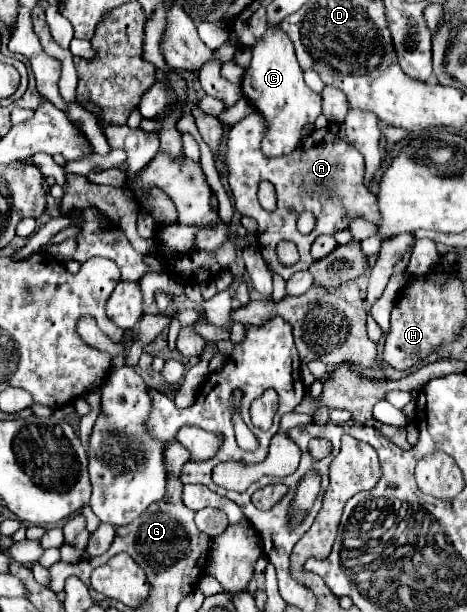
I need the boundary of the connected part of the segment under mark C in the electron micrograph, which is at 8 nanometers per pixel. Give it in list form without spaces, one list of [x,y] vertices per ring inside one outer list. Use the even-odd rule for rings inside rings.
[[[270,26],[268,34],[264,34],[252,46],[252,62],[244,76],[250,82],[254,94],[248,94],[254,108],[266,120],[266,136],[262,140],[262,150],[266,156],[284,156],[290,154],[302,138],[302,128],[314,122],[322,113],[322,98],[318,92],[310,90],[302,78],[302,70],[298,66],[294,46],[280,26]]]

